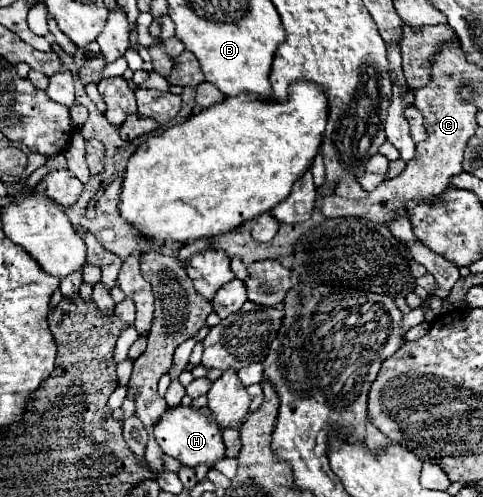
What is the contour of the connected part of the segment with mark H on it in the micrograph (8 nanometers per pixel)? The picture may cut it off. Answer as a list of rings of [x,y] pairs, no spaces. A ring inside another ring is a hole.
[[[178,405],[176,409],[168,409],[160,421],[154,427],[154,437],[162,451],[174,459],[178,459],[186,467],[196,467],[196,465],[208,465],[214,467],[214,463],[222,461],[226,455],[226,447],[220,435],[220,427],[210,419],[208,413],[202,413],[206,409],[194,411],[192,407],[182,407]]]

